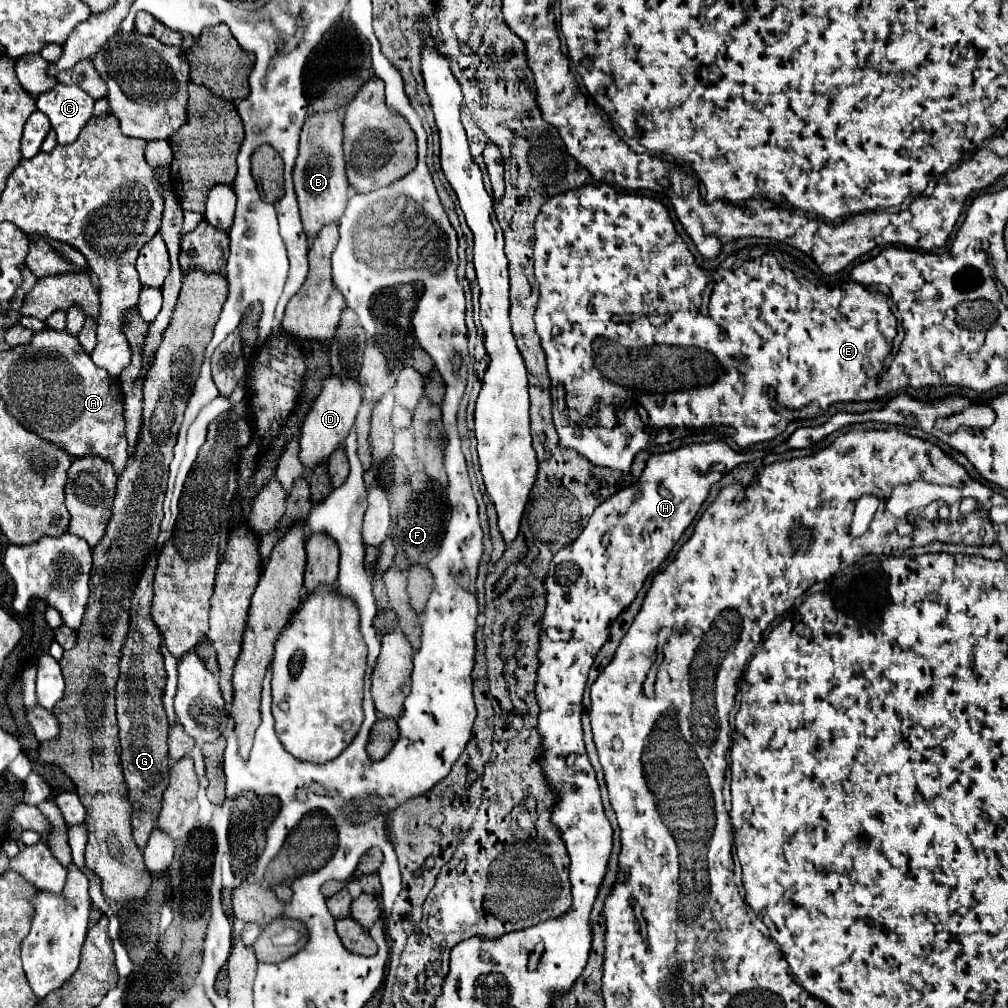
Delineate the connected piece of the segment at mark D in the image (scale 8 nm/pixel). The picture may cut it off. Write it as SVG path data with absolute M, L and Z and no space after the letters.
M337 377L325 379L319 397L311 405L311 409L303 421L303 427L301 427L299 459L305 469L315 469L317 465L323 465L329 459L329 455L345 441L347 433L351 431L351 427L355 423L355 415L357 415L359 405L361 405L361 393L359 393L357 383L353 383L349 379L343 381Z

